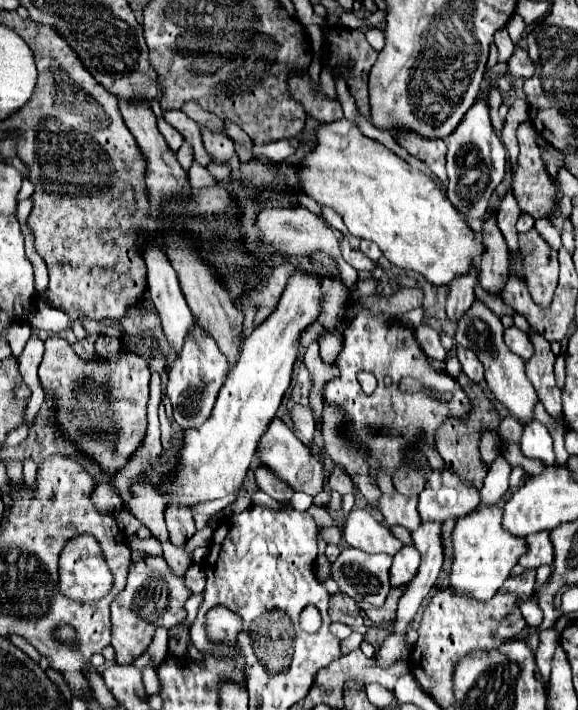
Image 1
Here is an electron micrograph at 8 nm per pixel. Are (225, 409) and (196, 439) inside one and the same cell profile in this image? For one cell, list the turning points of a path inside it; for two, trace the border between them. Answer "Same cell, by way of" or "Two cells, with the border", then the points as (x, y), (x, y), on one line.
Same cell, by way of (198, 439)

